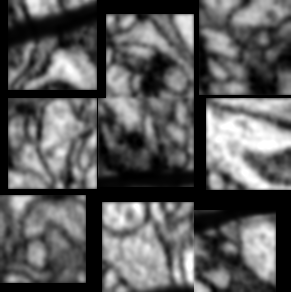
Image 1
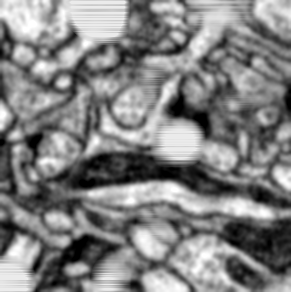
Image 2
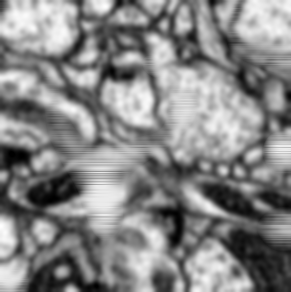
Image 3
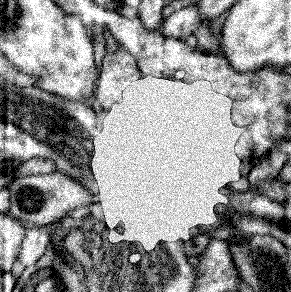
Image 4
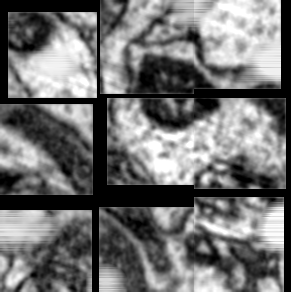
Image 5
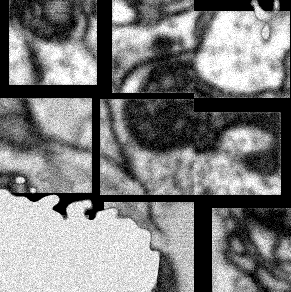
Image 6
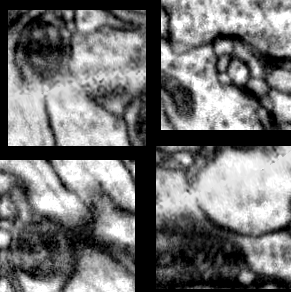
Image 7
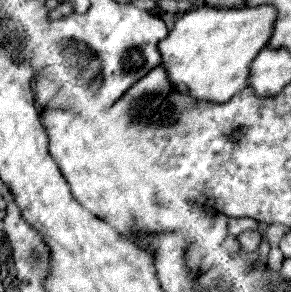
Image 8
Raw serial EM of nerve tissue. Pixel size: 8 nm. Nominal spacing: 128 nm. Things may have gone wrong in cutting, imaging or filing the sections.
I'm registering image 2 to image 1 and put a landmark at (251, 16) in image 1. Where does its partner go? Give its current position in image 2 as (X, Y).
(50, 8)

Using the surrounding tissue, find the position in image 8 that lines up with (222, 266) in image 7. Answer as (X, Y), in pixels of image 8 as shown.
(200, 118)

